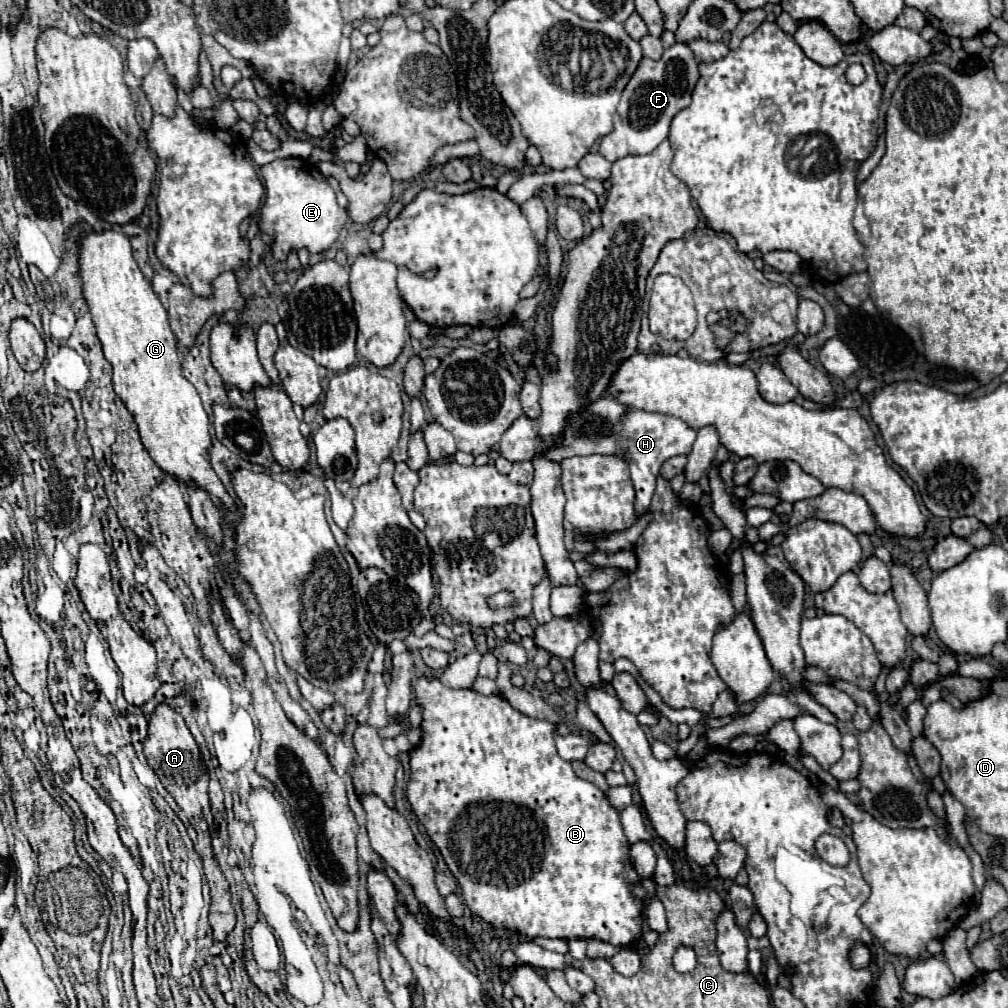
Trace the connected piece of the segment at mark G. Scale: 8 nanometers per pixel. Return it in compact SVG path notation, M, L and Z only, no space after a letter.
M108 230L82 234L80 278L106 360L114 368L114 392L132 412L152 460L186 486L210 494L218 508L236 508L210 464L210 420L196 388L182 376L168 312L132 258L128 236Z

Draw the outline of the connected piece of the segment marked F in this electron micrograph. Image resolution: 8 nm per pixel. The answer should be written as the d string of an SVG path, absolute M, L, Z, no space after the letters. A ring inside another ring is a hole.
M674 44L664 50L660 60L642 58L634 76L622 92L618 104L620 122L614 130L602 138L598 152L608 160L616 162L628 154L650 154L666 136L676 112L690 104L690 94L698 82L698 64L692 50L686 44Z

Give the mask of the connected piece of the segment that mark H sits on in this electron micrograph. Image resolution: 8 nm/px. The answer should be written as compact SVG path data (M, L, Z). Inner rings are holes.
M610 396L596 400L582 414L570 418L570 424L564 430L564 442L548 452L550 460L564 460L568 456L590 456L590 454L618 454L622 452L630 464L632 482L636 488L636 512L642 514L650 506L656 488L656 476L664 460L688 454L696 440L696 430L690 428L684 420L674 416L664 416L656 412L632 410L612 400Z

